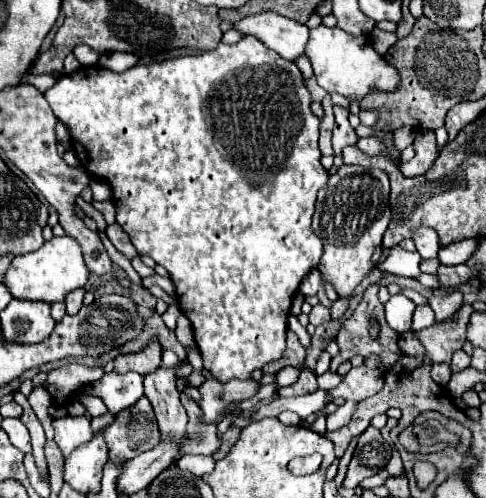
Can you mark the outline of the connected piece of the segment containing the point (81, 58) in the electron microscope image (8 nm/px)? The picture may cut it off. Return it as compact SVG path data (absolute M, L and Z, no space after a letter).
M87 45L76 46L73 50L73 54L84 67L96 65L101 56L100 53L94 51Z

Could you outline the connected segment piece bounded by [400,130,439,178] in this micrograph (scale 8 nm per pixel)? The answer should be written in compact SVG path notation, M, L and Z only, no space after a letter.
M418 130L413 142L415 149L415 158L411 162L400 165L400 171L404 176L415 178L425 174L435 162L439 150L435 144L435 132L431 130Z

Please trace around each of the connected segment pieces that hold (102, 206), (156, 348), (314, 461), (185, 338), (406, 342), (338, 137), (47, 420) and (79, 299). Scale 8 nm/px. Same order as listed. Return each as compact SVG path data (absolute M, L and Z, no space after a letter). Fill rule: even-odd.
M105 200L105 202L95 202L95 208L103 214L105 222L107 224L113 224L115 222L115 206L111 200Z
M153 340L145 350L137 352L137 354L123 354L115 358L115 372L125 374L125 372L139 372L141 376L151 374L153 370L157 370L161 366L161 346Z
M320 454L296 457L289 462L288 468L296 476L309 475L319 469L322 459L323 457ZM315 465L317 466L314 467Z
M183 314L179 316L175 334L177 334L177 340L179 340L179 344L183 344L185 348L197 348L195 340L193 340L193 332L191 332L191 322L187 320L187 316L183 316Z
M412 330L402 334L399 340L399 347L403 354L423 355L425 353L423 345L419 342Z
M335 106L335 128L333 128L333 150L341 154L341 150L349 144L357 144L357 134L349 126L349 112L341 106Z
M35 387L27 399L44 429L46 439L53 440L53 418L48 414L48 408L52 403L50 394L43 387Z
M77 288L73 292L67 294L65 298L65 304L67 304L67 314L77 314L81 304L83 304L83 296L85 296L85 290L83 288Z

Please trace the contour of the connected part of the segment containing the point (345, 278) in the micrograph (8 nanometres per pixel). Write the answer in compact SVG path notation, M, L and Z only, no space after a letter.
M341 166L317 194L313 230L323 242L323 256L317 264L321 278L329 282L339 298L351 298L361 280L381 258L381 238L391 222L389 178L381 170L365 172L361 166Z

